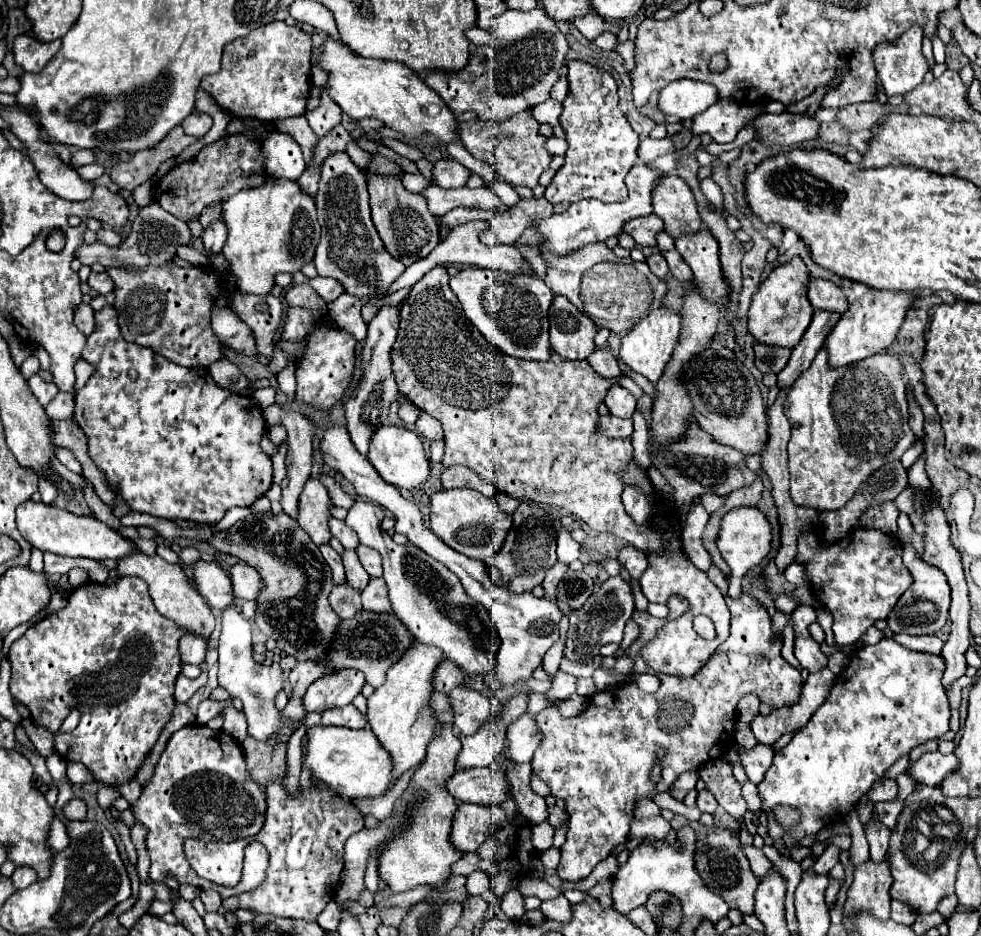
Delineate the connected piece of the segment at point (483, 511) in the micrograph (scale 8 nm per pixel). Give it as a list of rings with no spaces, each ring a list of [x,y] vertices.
[[[461,488],[461,490],[439,490],[429,496],[429,528],[453,550],[475,558],[489,560],[503,544],[509,528],[511,516],[501,512],[493,498],[485,498],[481,492]]]

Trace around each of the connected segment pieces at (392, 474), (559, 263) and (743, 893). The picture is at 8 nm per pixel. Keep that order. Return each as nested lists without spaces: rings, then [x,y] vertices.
[[[381,426],[371,440],[369,448],[369,462],[381,474],[381,478],[397,488],[415,490],[421,488],[431,476],[431,464],[425,456],[421,438],[405,426]]]
[[[603,242],[585,246],[565,258],[555,254],[543,254],[547,262],[545,284],[553,290],[553,294],[567,296],[579,310],[583,310],[583,302],[579,300],[579,280],[587,268],[605,260],[617,260],[613,250],[609,250]]]
[[[719,828],[713,834],[709,834],[705,840],[699,840],[695,860],[697,860],[697,870],[703,876],[705,884],[715,894],[719,894],[729,904],[729,908],[737,908],[743,914],[753,914],[753,894],[757,890],[757,878],[753,876],[749,860],[739,848],[739,838],[731,828],[723,830]]]

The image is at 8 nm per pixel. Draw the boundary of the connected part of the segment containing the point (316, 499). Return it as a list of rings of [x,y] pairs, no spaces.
[[[307,480],[305,490],[299,498],[299,526],[311,536],[317,546],[329,544],[329,520],[331,520],[331,496],[319,480]]]

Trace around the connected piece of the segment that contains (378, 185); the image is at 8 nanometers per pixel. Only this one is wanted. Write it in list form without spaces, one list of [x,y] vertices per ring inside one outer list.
[[[367,174],[369,194],[371,194],[371,216],[373,224],[387,248],[387,252],[411,266],[415,260],[425,258],[439,244],[437,218],[427,210],[427,202],[419,194],[411,194],[403,188],[399,178]]]

